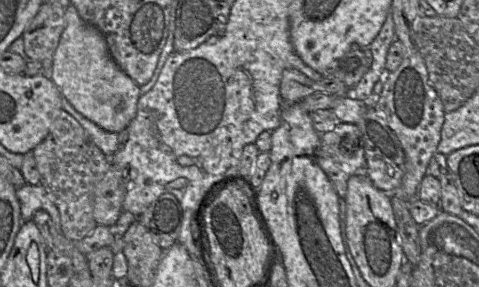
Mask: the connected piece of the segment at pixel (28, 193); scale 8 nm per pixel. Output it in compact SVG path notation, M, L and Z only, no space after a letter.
M25 183L24 186L17 188L16 196L20 203L23 222L32 220L34 213L42 209L49 212L56 229L61 230L59 210L42 185Z

